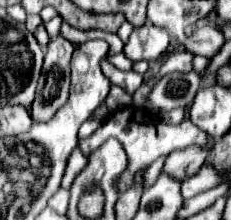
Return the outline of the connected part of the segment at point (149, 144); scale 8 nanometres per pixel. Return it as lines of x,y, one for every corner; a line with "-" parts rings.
120,108
116,110
114,114
110,114
100,126
98,130
86,138
86,140
80,140
78,148
84,152
84,154
92,154
96,148
100,148
100,144
104,144
108,138
116,138
122,142
126,154
128,154
128,166
124,170
124,174
118,178
118,192
126,192
132,184
134,184
134,174
148,168
154,160
158,160
160,156
168,156
176,150
184,150
188,146
206,146
208,144
208,134
198,130
190,120
178,124
178,126
172,126
172,124
166,124
164,120
160,120
158,116
146,112
144,108

